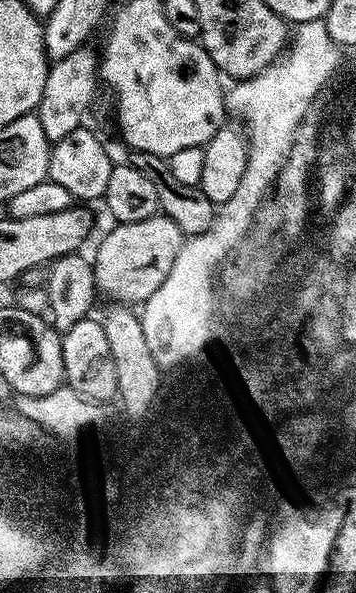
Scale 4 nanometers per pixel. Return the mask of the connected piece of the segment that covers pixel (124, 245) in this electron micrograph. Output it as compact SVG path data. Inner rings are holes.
M163 214L146 218L142 222L116 224L104 236L104 241L96 248L94 267L96 270L96 291L101 297L109 296L109 301L125 306L140 306L144 301L166 282L166 274L170 274L170 266L174 266L174 258L178 258L178 250L182 243L180 227Z

